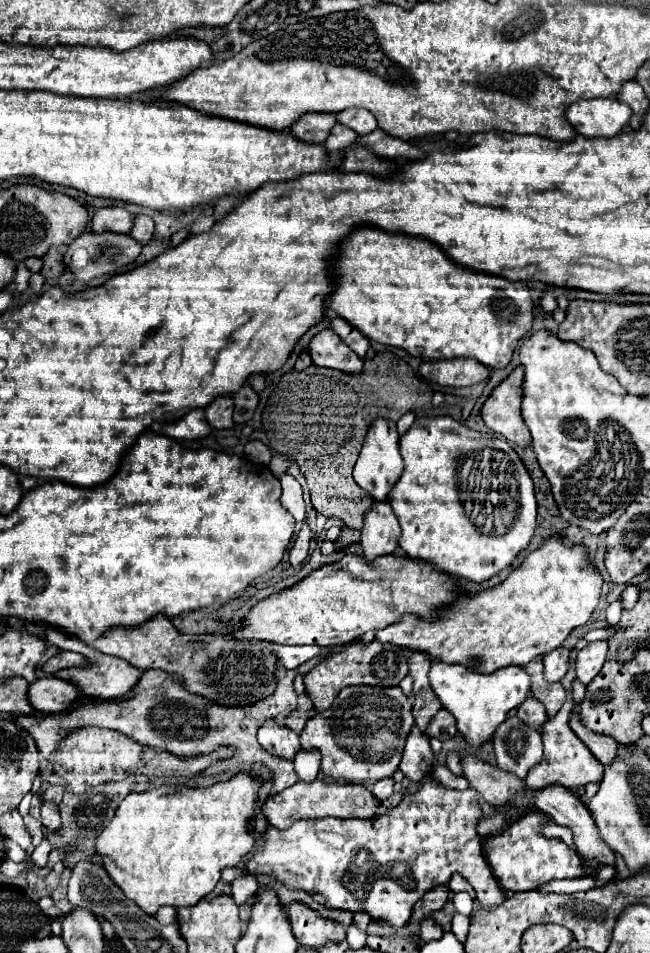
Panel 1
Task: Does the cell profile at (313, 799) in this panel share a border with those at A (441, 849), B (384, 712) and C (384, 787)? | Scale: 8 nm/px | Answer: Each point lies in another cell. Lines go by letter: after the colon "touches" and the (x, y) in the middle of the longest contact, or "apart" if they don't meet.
A: touches (320, 818)
B: touches (348, 782)
C: touches (372, 794)

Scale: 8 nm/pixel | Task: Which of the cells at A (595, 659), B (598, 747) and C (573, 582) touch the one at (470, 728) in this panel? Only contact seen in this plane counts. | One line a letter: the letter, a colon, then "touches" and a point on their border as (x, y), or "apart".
A: apart
B: apart
C: touches (475, 669)

